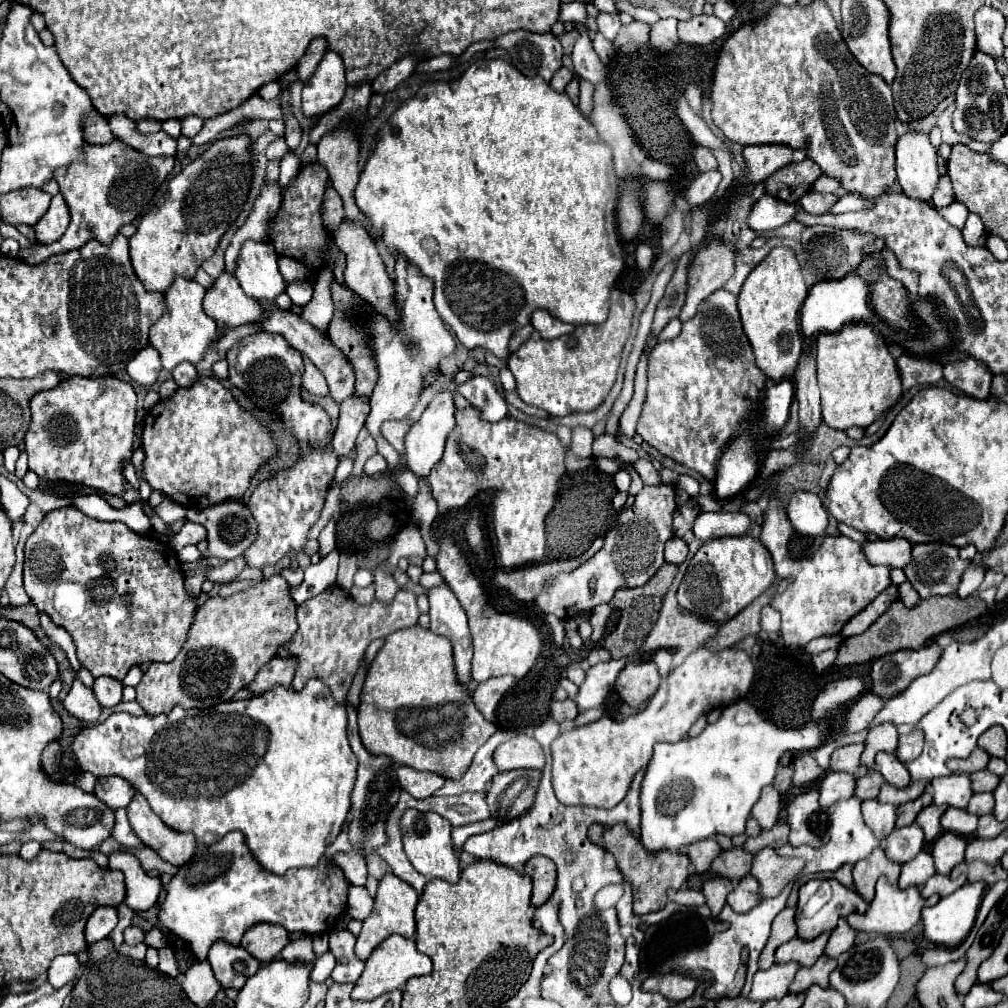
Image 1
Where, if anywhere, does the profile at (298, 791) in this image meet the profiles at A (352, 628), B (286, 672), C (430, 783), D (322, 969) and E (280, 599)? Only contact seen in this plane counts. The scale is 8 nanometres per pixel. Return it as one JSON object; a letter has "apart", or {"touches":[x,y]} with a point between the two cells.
{"A":{"touches":[324,686]},"B":{"touches":[272,688]},"C":"apart","D":"apart","E":{"touches":[188,708]}}

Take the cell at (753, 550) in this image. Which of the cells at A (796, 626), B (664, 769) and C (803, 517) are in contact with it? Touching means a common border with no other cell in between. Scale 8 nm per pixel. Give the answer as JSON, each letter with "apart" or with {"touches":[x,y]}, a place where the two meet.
{"A":{"touches":[770,556]},"B":"apart","C":"apart"}

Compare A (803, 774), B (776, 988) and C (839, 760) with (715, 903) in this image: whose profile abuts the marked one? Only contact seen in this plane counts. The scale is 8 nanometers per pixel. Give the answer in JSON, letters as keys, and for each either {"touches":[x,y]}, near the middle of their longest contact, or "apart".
{"A":"apart","B":"apart","C":"apart"}

